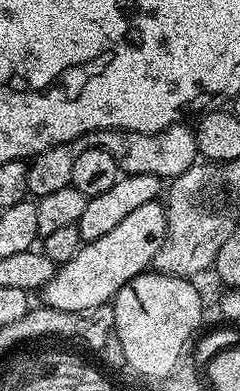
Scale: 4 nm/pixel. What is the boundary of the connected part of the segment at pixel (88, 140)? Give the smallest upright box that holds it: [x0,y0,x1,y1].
[27,123,198,198]

